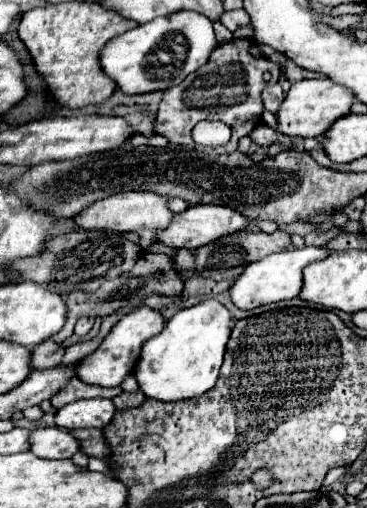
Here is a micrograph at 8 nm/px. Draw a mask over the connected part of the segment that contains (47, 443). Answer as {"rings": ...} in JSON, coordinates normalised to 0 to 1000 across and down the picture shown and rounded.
{"rings":[[[98,843],[87,846],[82,890],[109,902],[191,902],[213,890],[213,870],[169,843]]]}

